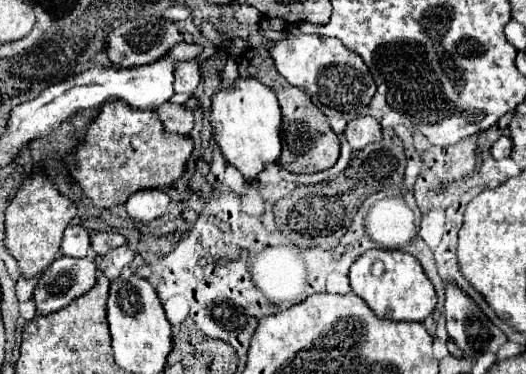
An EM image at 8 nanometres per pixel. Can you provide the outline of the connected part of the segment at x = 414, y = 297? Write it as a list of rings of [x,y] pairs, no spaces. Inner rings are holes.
[[[372,249],[366,251],[352,267],[350,267],[350,287],[352,291],[366,301],[366,305],[382,319],[390,321],[424,321],[428,315],[432,315],[436,307],[436,291],[428,277],[424,275],[424,269],[416,257],[404,251],[392,251],[392,249]],[[374,261],[384,263],[384,273],[380,277],[374,277],[370,273],[370,267]]]

